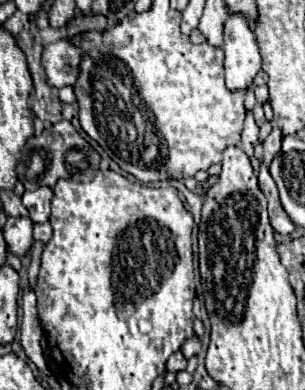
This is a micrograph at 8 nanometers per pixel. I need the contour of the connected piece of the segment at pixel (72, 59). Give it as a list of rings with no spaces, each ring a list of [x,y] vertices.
[[[62,39],[44,47],[42,61],[46,67],[48,83],[56,89],[64,85],[74,85],[80,75],[80,63],[84,61],[84,51],[74,43]]]

